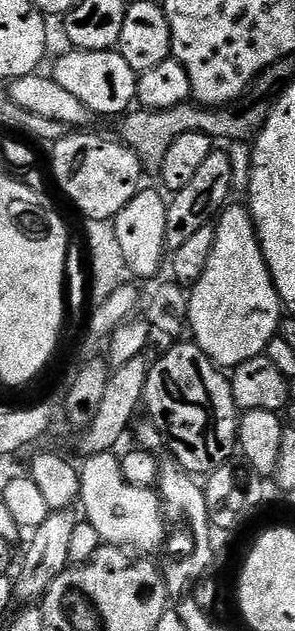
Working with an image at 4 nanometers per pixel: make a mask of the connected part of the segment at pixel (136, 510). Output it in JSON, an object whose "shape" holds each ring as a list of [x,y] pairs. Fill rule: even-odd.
{"shape":[[[114,451],[88,455],[79,468],[79,500],[86,523],[97,529],[100,541],[107,546],[155,554],[163,544],[165,521],[161,501],[151,488],[133,486],[123,476],[120,457]]]}

